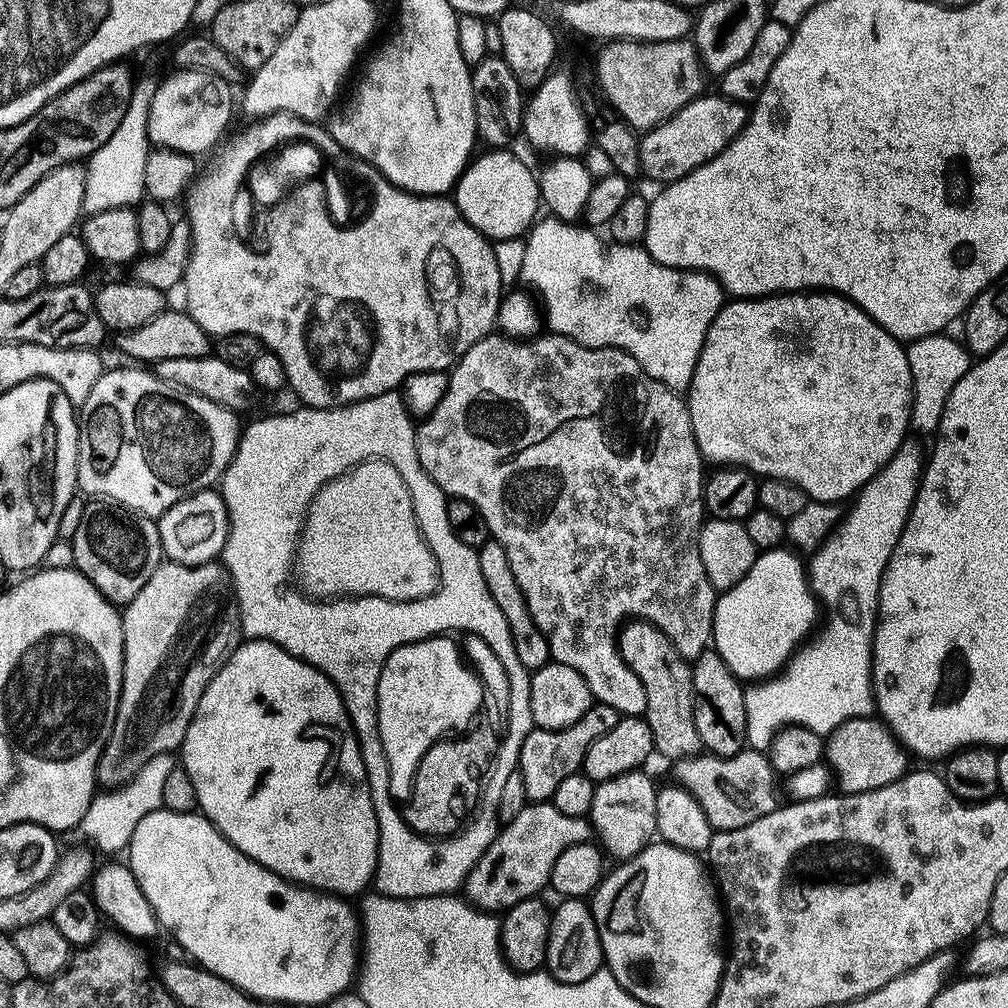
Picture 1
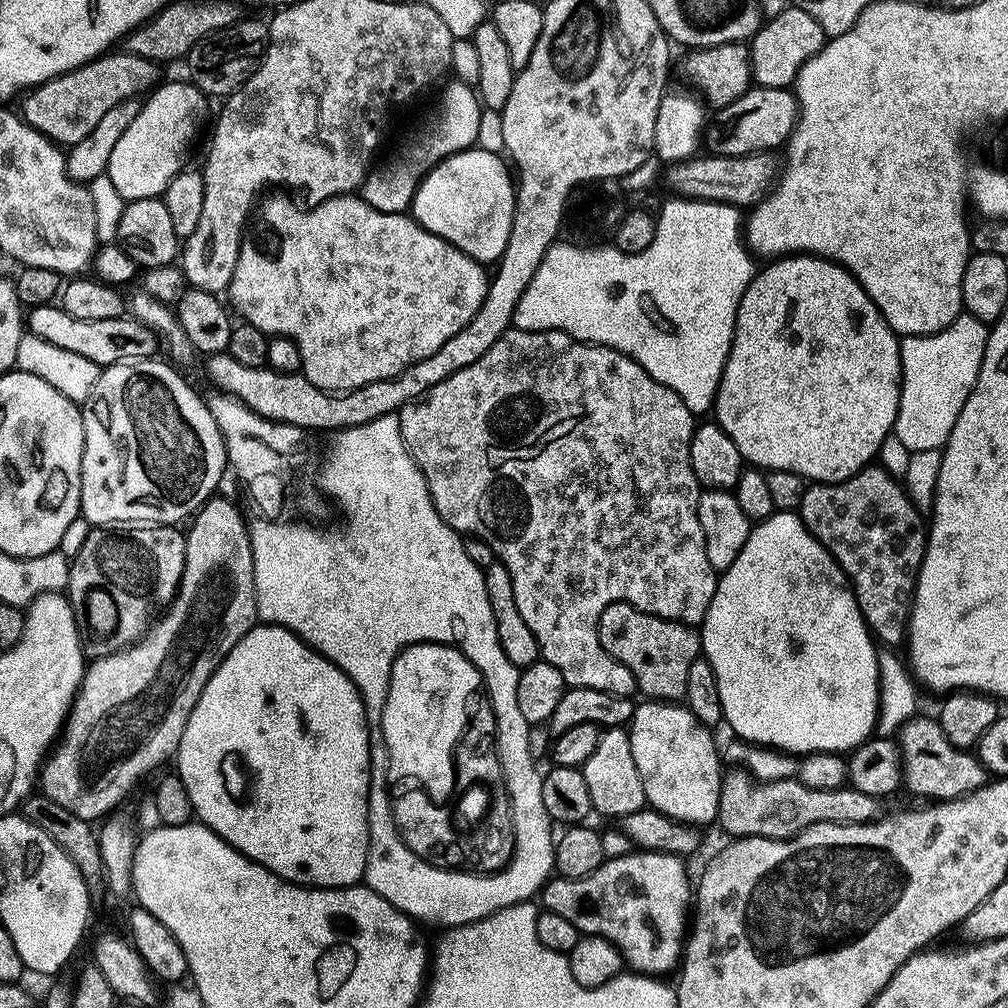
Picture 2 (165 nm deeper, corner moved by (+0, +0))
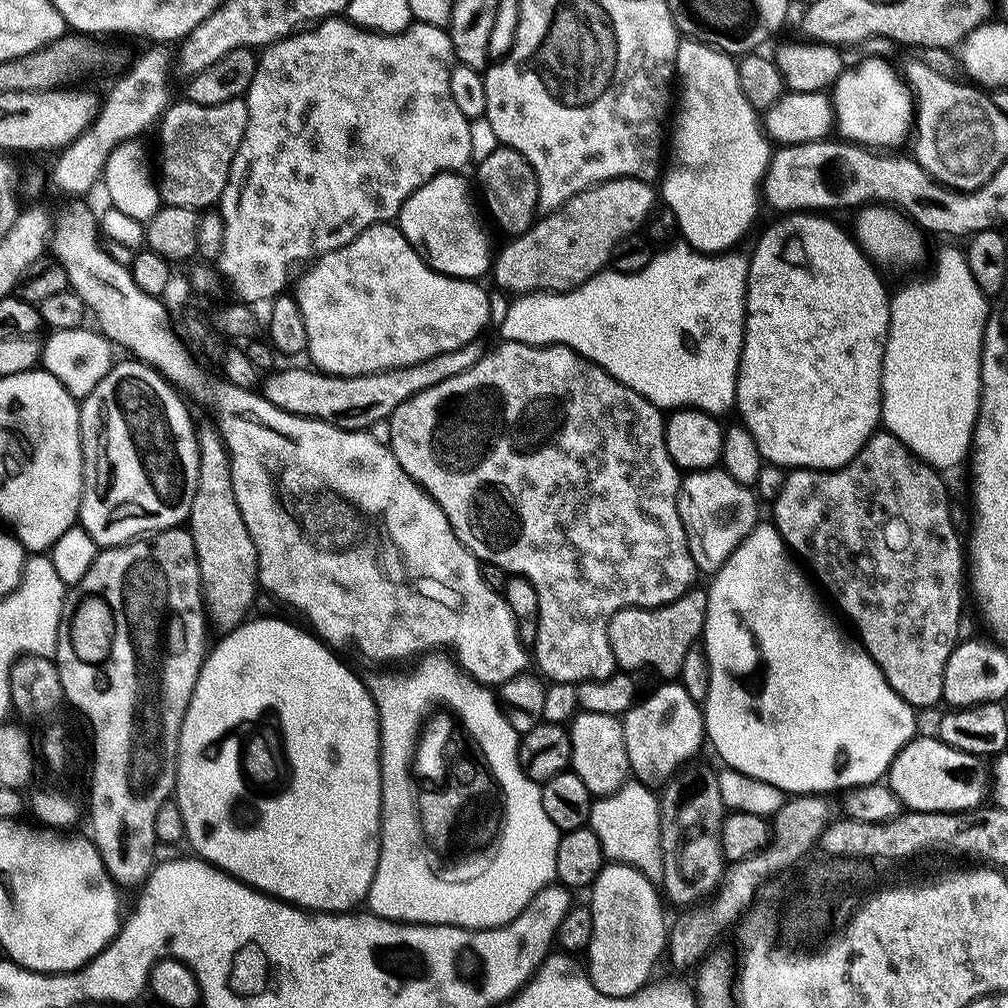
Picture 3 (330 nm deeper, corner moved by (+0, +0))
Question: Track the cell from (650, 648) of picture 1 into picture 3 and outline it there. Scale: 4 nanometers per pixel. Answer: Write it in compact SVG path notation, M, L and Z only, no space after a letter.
M693 590L665 608L623 608L610 621L610 646L617 665L628 674L657 672L661 681L679 681L686 654L701 643L707 617L708 593L704 590Z

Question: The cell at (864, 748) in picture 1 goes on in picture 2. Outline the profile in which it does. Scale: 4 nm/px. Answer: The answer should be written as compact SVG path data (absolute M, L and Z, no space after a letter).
M925 714L901 728L898 733L898 745L903 756L903 783L916 796L925 796L928 802L960 800L978 791L982 786L980 761L972 752L963 752L946 738L939 719L932 720Z

